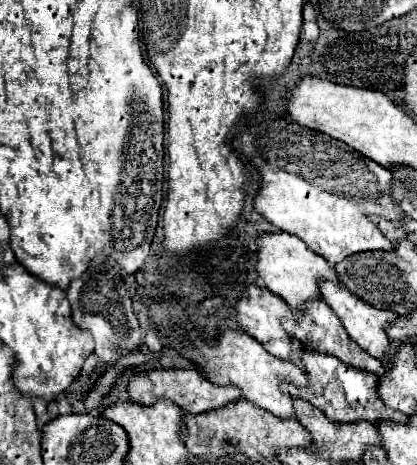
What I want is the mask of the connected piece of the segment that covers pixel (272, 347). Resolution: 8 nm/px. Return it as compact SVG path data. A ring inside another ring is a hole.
M248 284L236 302L236 318L238 318L240 328L248 336L252 336L260 344L264 344L264 348L270 354L274 354L276 358L282 358L282 360L290 360L290 338L286 336L286 330L282 328L280 320L282 318L294 318L294 314L290 310L290 306L280 296L272 294L268 288Z

